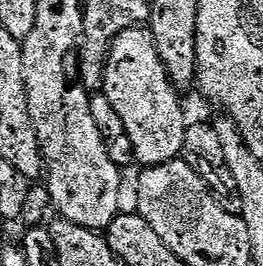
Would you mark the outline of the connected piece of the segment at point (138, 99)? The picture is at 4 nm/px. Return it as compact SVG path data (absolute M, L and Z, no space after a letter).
M151 27L127 28L114 38L104 65L102 92L110 98L114 110L118 110L118 118L122 118L122 126L126 126L131 143L162 146L132 150L133 157L139 163L141 161L141 165L165 164L177 159L183 153L186 119L184 120L184 108L180 105L181 93L168 78L168 71L164 68L162 58L156 49Z

